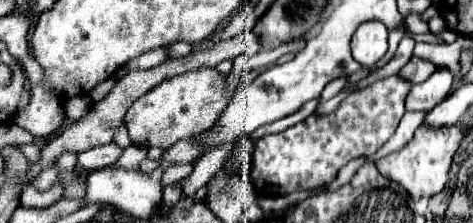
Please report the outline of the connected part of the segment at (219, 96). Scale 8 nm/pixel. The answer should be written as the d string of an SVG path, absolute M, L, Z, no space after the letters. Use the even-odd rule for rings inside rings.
M196 69L192 73L182 73L180 77L162 81L156 89L150 89L146 95L136 99L124 121L134 145L168 149L180 139L208 131L230 103L232 95L234 91L226 89L226 75L216 69Z

